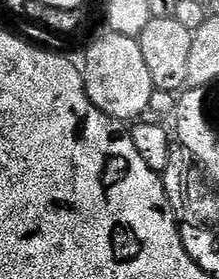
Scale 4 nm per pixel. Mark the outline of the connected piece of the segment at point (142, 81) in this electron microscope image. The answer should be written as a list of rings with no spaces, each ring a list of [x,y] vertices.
[[[112,31],[105,33],[87,49],[87,69],[85,65],[83,81],[87,85],[89,99],[102,113],[117,121],[131,123],[151,109],[151,96],[156,87],[149,75],[149,67],[145,67],[145,55],[141,55],[138,40]]]

